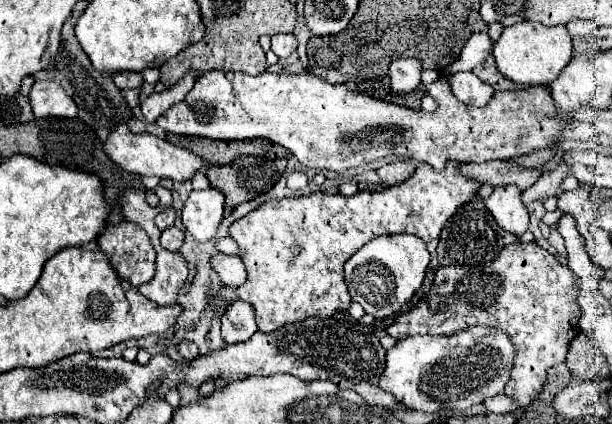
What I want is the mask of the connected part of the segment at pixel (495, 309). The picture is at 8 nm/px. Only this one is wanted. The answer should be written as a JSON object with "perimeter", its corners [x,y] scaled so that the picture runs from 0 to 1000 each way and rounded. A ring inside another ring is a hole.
{"perimeter":[[[838,571],[822,585],[806,623],[789,623],[789,632],[714,632],[708,675],[698,698],[685,712],[681,726],[649,745],[649,755],[632,774],[632,788],[639,788],[645,802],[655,802],[675,788],[737,788],[760,769],[802,769],[828,783],[842,807],[845,840],[825,929],[838,934],[848,958],[858,962],[884,925],[894,873],[907,858],[923,854],[930,807],[940,788],[946,788],[949,726],[943,717],[943,693],[946,675],[940,646],[926,627],[917,627],[904,599],[874,571]]]}

